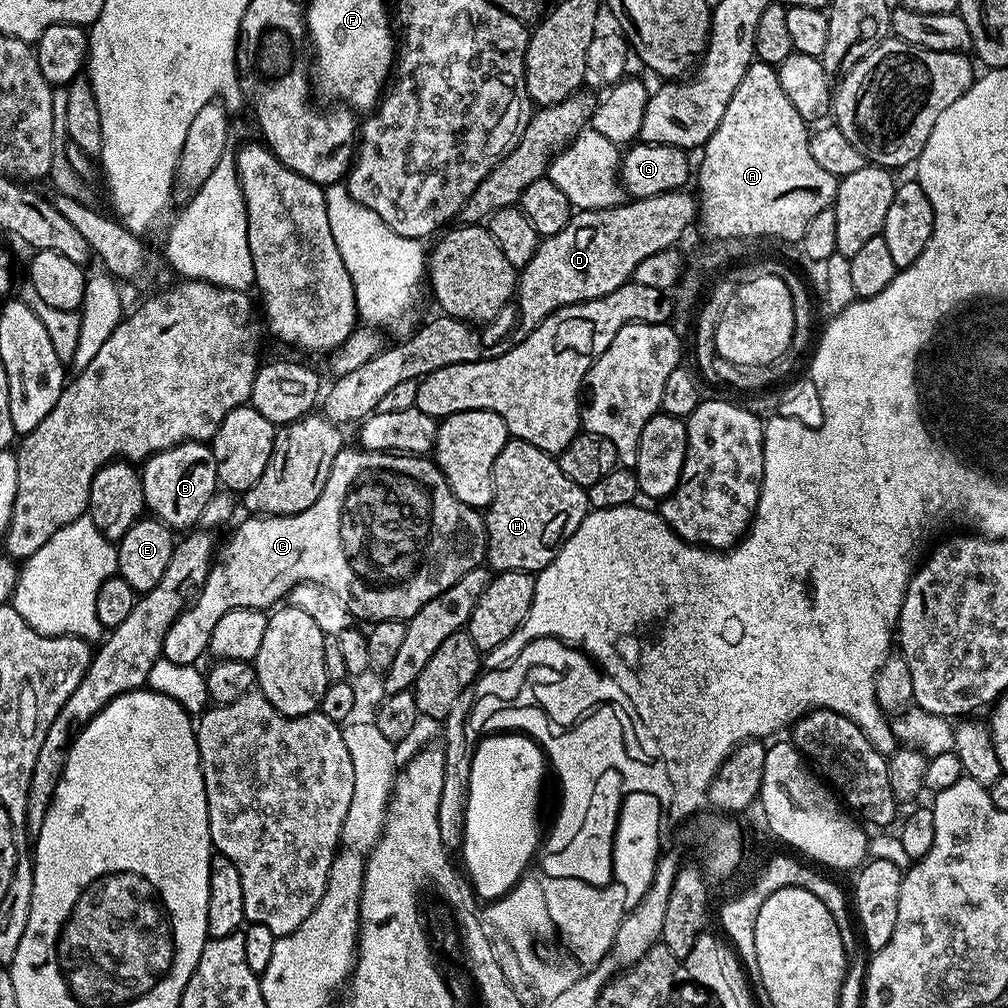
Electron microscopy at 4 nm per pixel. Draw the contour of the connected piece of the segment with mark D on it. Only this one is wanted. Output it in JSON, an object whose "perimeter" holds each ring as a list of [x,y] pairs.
{"perimeter":[[[688,190],[663,192],[657,196],[642,196],[629,199],[623,204],[612,208],[585,208],[577,211],[558,230],[558,234],[541,239],[538,250],[534,250],[534,258],[525,268],[519,269],[516,282],[514,304],[520,307],[521,333],[527,334],[535,330],[547,316],[562,306],[590,302],[594,298],[602,298],[623,284],[632,280],[638,262],[667,248],[676,248],[683,238],[684,231],[695,225],[698,220],[698,200]]]}

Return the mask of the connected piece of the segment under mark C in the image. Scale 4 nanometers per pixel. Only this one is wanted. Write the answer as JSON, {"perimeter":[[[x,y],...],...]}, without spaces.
{"perimeter":[[[351,446],[341,448],[338,456],[334,458],[334,466],[330,470],[330,478],[326,478],[326,486],[322,486],[322,494],[318,498],[318,502],[314,502],[314,506],[310,506],[310,510],[302,510],[302,514],[294,514],[293,516],[258,516],[252,514],[247,518],[249,520],[242,521],[233,530],[232,537],[228,540],[228,545],[225,548],[223,545],[219,549],[218,555],[213,559],[212,568],[208,572],[206,582],[196,593],[187,609],[181,612],[180,616],[170,626],[170,630],[164,639],[164,650],[162,653],[162,656],[170,662],[195,665],[198,661],[196,659],[208,652],[210,634],[214,630],[214,626],[218,626],[218,618],[222,618],[222,614],[226,614],[231,608],[271,609],[273,605],[287,597],[288,591],[293,586],[300,584],[304,580],[309,580],[334,590],[338,594],[338,598],[342,598],[342,602],[346,602],[350,614],[357,621],[403,620],[407,622],[411,616],[418,614],[418,610],[422,610],[422,606],[426,606],[426,602],[430,602],[430,598],[438,598],[438,594],[442,594],[442,590],[454,586],[454,582],[458,582],[458,578],[462,578],[462,574],[481,567],[488,546],[488,534],[484,530],[483,515],[477,509],[466,506],[462,502],[458,502],[458,498],[454,498],[454,494],[442,474],[442,470],[431,459],[415,454],[366,452],[356,446],[353,446],[353,448]]]}

